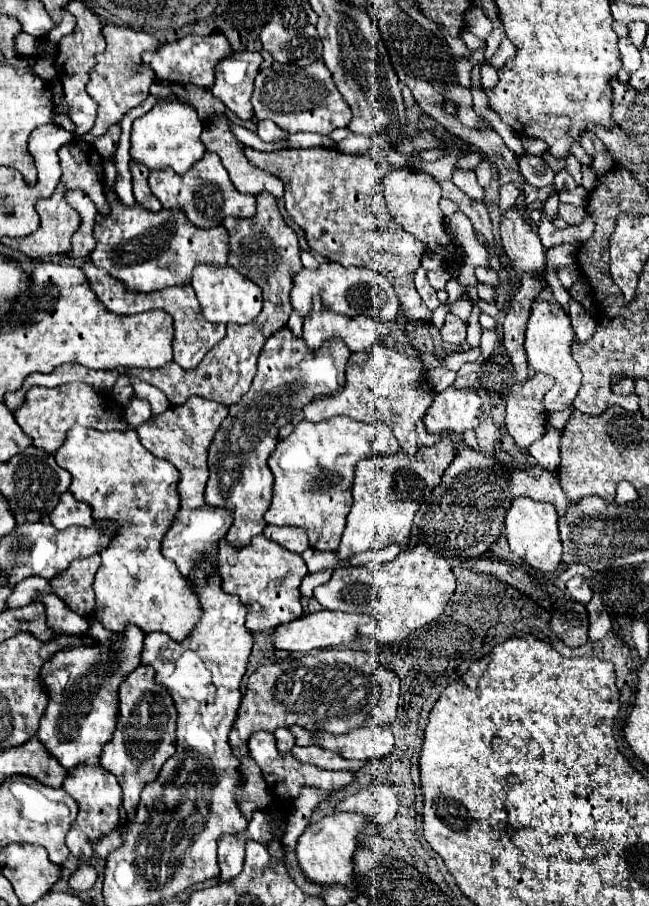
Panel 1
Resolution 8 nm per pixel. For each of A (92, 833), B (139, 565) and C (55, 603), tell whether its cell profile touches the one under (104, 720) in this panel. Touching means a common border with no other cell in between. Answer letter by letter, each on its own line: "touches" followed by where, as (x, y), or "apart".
A: touches (80, 763)
B: touches (118, 631)
C: touches (88, 625)

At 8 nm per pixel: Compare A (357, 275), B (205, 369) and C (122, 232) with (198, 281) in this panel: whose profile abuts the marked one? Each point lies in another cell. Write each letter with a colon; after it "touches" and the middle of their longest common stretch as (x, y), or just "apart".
A: apart
B: touches (261, 293)
C: touches (207, 265)

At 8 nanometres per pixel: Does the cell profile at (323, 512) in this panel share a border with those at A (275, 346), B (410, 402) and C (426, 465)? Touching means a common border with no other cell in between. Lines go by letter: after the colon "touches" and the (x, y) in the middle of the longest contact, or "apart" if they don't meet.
A: touches (272, 483)
B: touches (359, 421)
C: touches (352, 493)

